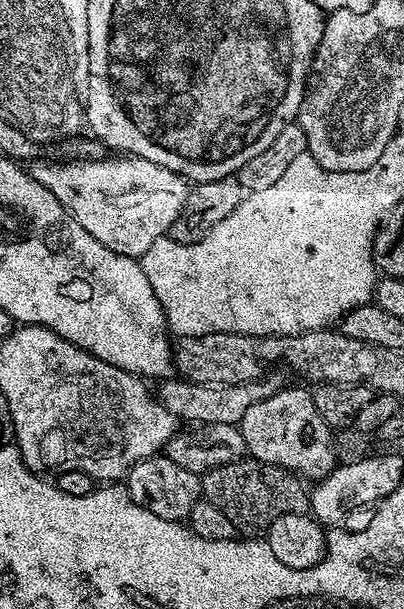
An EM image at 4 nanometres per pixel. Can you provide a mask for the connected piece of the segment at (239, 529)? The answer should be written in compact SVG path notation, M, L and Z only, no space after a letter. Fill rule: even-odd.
M250 458L202 473L201 496L233 522L236 533L247 538L262 537L281 514L308 514L311 511L309 488L300 477L288 468Z

